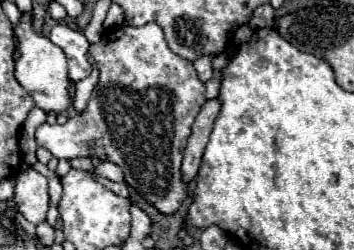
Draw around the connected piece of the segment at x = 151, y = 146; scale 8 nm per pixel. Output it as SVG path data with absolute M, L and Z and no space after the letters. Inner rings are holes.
M148 22L140 28L122 24L114 30L106 30L102 34L102 40L90 46L90 54L94 56L98 64L100 82L86 110L82 114L72 116L64 126L40 124L36 128L36 144L50 150L52 156L58 160L60 158L72 160L78 156L96 154L100 160L110 160L118 164L124 172L124 180L130 186L134 186L144 200L154 204L162 214L174 214L180 208L182 200L186 198L186 184L182 182L182 176L180 176L180 164L182 164L182 152L190 136L192 122L196 120L202 104L206 102L204 82L196 76L196 70L190 60L176 56L168 48L162 28L156 22Z

